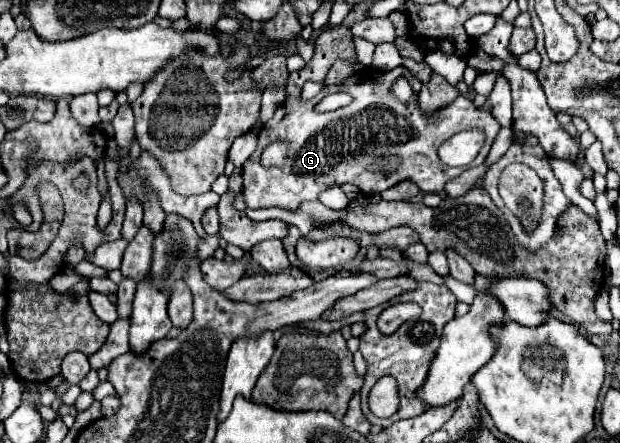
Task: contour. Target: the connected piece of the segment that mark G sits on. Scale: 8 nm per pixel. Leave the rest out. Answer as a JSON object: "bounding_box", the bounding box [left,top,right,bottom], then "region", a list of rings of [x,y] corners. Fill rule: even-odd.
{"bounding_box":[243,66,501,212],"region":[[[397,66],[393,70],[377,72],[369,70],[363,74],[357,74],[355,78],[343,80],[341,84],[325,86],[315,98],[303,100],[301,96],[289,96],[285,104],[281,104],[273,118],[267,120],[259,132],[257,138],[257,150],[251,154],[251,158],[243,164],[243,196],[249,208],[285,208],[289,212],[299,210],[301,202],[305,200],[319,200],[319,194],[331,186],[341,186],[345,182],[357,184],[363,194],[371,196],[377,192],[387,190],[389,186],[395,186],[401,180],[415,180],[423,192],[443,192],[443,186],[459,176],[463,168],[451,168],[445,166],[439,156],[437,148],[449,140],[453,134],[469,128],[481,128],[487,134],[485,146],[475,158],[473,166],[479,166],[485,162],[489,148],[501,130],[501,124],[487,108],[477,108],[473,100],[459,96],[451,106],[441,110],[433,120],[425,120],[419,110],[418,95],[422,83],[405,66]],[[399,76],[407,76],[413,90],[414,99],[409,104],[401,104],[395,98],[389,96],[391,82]],[[333,90],[345,90],[353,96],[353,102],[341,110],[335,110],[327,116],[317,116],[313,112],[313,106]],[[277,140],[287,140],[289,146],[289,158],[281,168],[263,168],[259,164],[259,156],[263,148]],[[385,158],[399,158],[399,168],[391,172],[389,176],[381,170],[369,170],[369,164],[383,162]]]}

